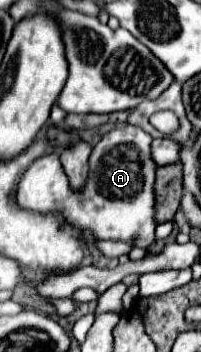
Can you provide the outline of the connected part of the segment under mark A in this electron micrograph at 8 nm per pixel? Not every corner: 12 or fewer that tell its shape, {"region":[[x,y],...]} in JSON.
{"region":[[104,134],[70,192],[58,152],[22,174],[16,204],[62,212],[98,240],[148,248],[152,138]]}

